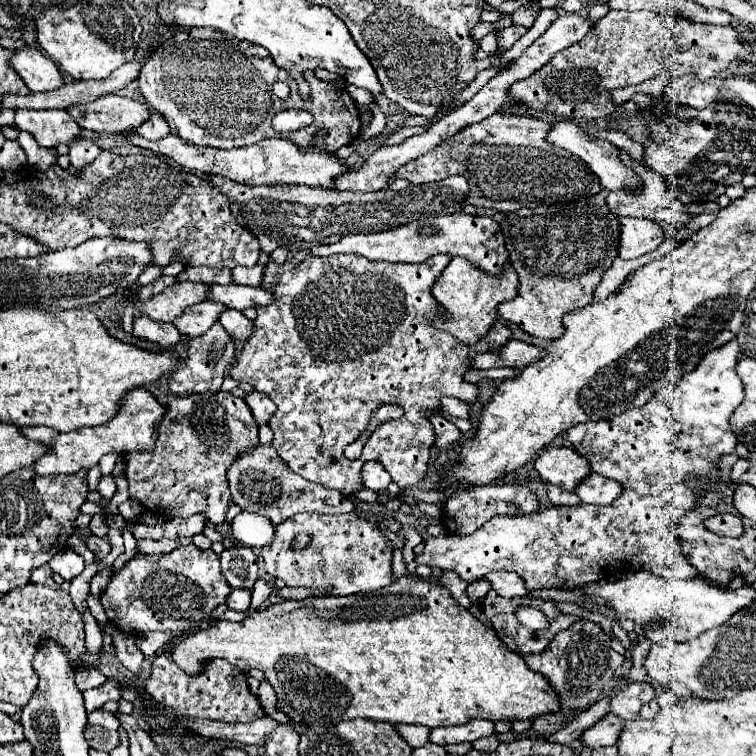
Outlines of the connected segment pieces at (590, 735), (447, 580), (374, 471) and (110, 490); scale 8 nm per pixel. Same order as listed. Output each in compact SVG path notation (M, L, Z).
M606 714L600 722L596 722L590 730L582 734L582 744L588 748L600 748L600 746L614 746L620 738L620 732L624 728L624 720L620 720L614 714Z
M444 572L444 576L442 576L440 582L446 584L446 586L450 588L450 592L452 592L454 598L462 598L462 596L466 596L466 582L460 580L458 576L454 576L452 572Z
M370 460L362 466L362 480L364 480L366 488L376 490L376 492L384 492L388 488L388 484L392 482L392 478L384 470L384 466L376 460Z
M110 474L110 476L102 476L102 478L100 478L98 490L100 490L100 494L102 494L104 498L108 498L108 500L114 496L114 492L116 492L116 482L114 482L112 474Z

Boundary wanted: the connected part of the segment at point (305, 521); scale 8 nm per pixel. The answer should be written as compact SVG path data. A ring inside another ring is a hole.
M296 514L276 526L276 540L270 546L264 546L260 556L264 570L270 576L284 580L286 586L324 590L330 596L372 592L396 582L396 576L392 574L392 542L370 518L358 514ZM298 532L310 534L312 544L294 554L290 542Z

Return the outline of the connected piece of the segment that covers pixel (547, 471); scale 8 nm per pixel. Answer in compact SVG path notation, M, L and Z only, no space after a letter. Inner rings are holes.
M552 446L542 452L534 468L542 480L560 486L566 492L574 492L592 474L590 462L566 446Z

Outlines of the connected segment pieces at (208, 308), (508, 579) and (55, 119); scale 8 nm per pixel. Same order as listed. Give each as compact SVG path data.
M204 300L192 308L188 308L188 312L184 312L184 316L178 316L174 320L176 328L186 334L186 336L202 336L204 332L208 332L212 328L212 324L220 318L220 314L228 310L224 304L218 304L214 300Z
M490 572L490 576L486 576L486 580L492 584L492 588L500 596L506 596L506 598L530 594L526 582L516 572Z
M16 110L16 128L32 132L38 144L46 148L54 148L60 142L70 142L72 138L80 136L80 126L64 112L64 110Z

